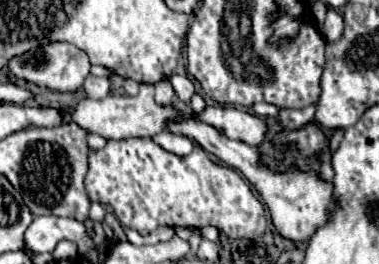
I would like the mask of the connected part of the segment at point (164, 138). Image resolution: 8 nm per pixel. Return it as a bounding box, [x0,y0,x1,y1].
[153,131,193,157]

